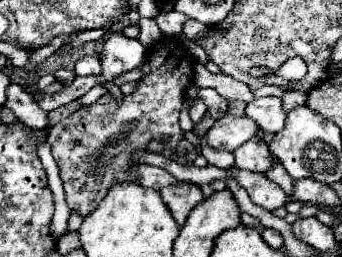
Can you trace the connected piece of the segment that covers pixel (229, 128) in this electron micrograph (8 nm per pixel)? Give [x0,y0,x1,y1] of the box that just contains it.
[201,115,257,151]

